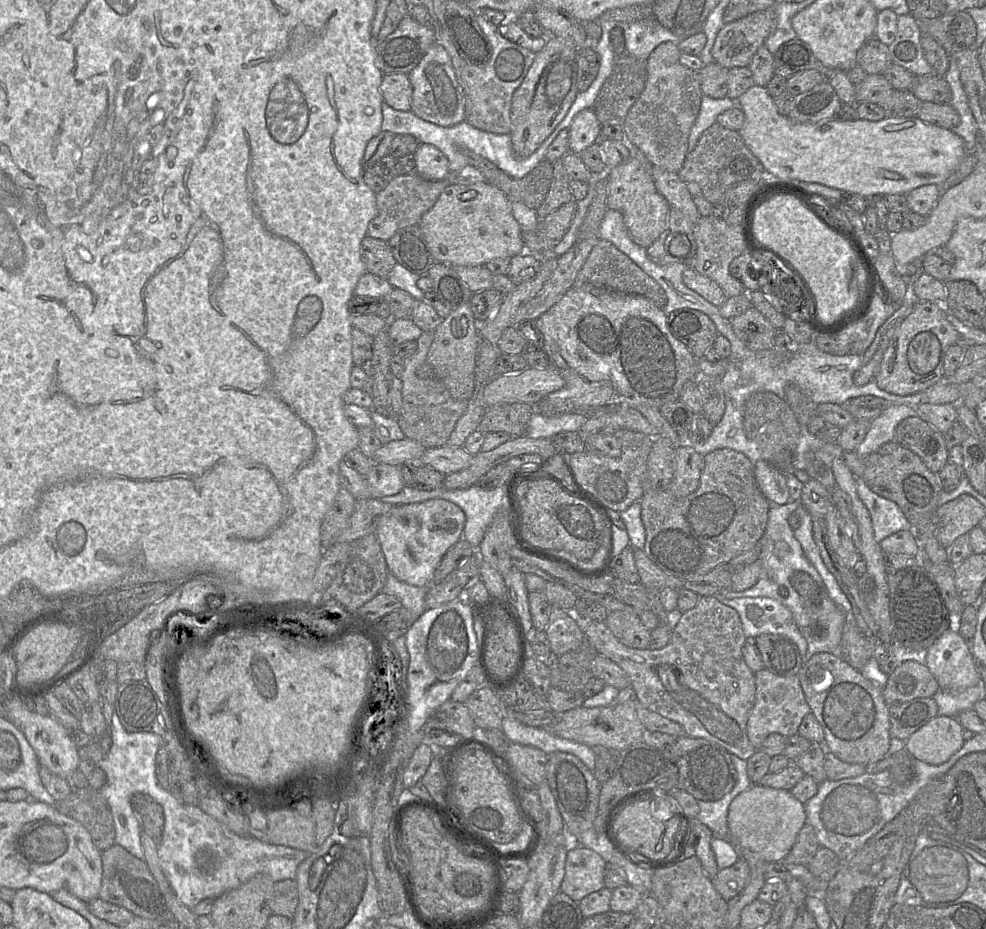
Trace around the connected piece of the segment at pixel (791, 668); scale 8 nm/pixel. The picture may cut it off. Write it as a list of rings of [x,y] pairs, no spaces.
[[[761,634],[755,638],[764,667],[779,676],[797,675],[802,656],[796,643],[778,634]]]

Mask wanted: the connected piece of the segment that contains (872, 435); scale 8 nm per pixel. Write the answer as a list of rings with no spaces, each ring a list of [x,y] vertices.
[[[887,405],[882,413],[870,422],[863,441],[855,449],[859,458],[864,458],[882,445],[894,441],[897,425],[908,417],[915,416],[916,410],[905,405]]]

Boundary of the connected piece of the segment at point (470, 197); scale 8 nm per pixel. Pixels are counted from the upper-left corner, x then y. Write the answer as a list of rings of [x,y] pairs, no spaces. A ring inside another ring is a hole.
[[[488,181],[448,185],[418,225],[435,263],[478,266],[526,252],[522,229],[513,216],[511,203],[512,200],[501,189]]]

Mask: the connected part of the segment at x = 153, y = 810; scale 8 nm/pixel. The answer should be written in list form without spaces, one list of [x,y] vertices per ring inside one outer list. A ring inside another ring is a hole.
[[[144,793],[136,794],[137,801],[132,797],[132,809],[140,827],[142,827],[156,842],[160,843],[163,833],[163,809],[151,796]]]

